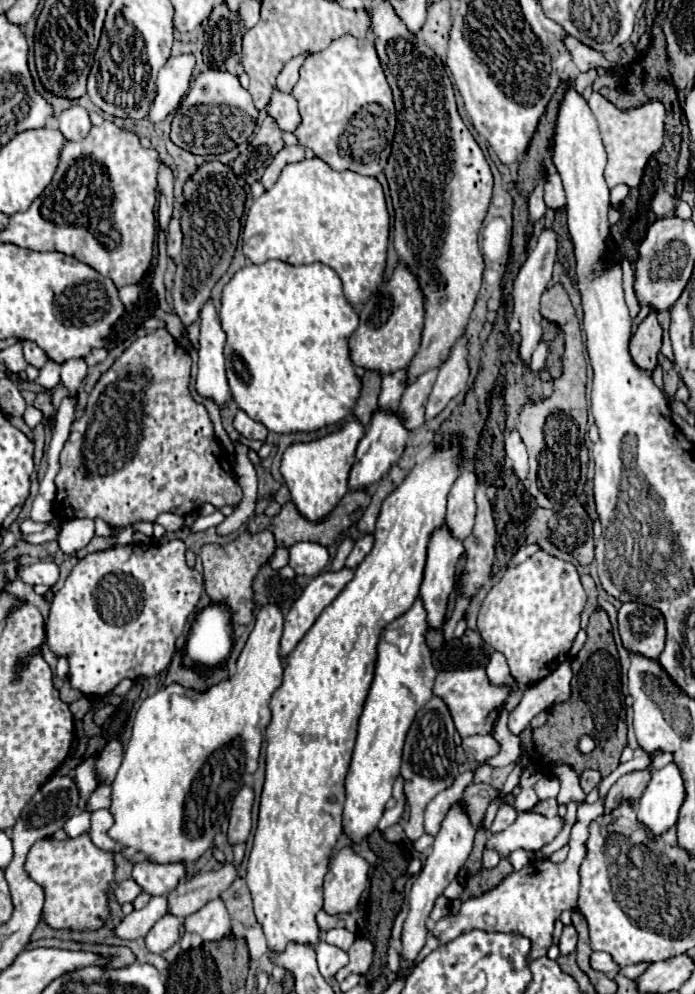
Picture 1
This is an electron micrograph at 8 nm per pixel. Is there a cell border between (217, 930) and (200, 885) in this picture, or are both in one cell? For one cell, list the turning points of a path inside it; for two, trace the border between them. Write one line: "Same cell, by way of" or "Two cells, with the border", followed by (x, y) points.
Two cells, with the border (182, 920), (186, 915), (191, 915), (193, 912), (196, 912), (198, 911), (198, 909), (201, 909), (210, 899), (221, 897)

